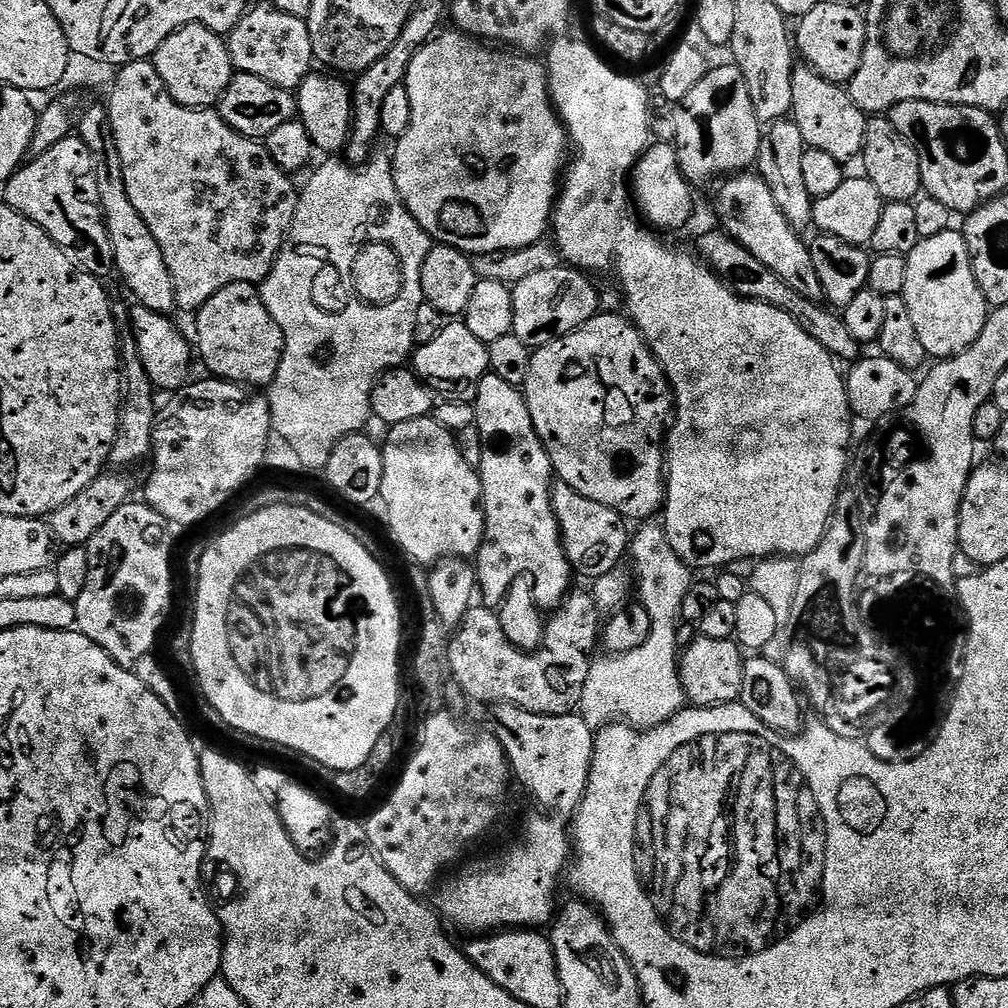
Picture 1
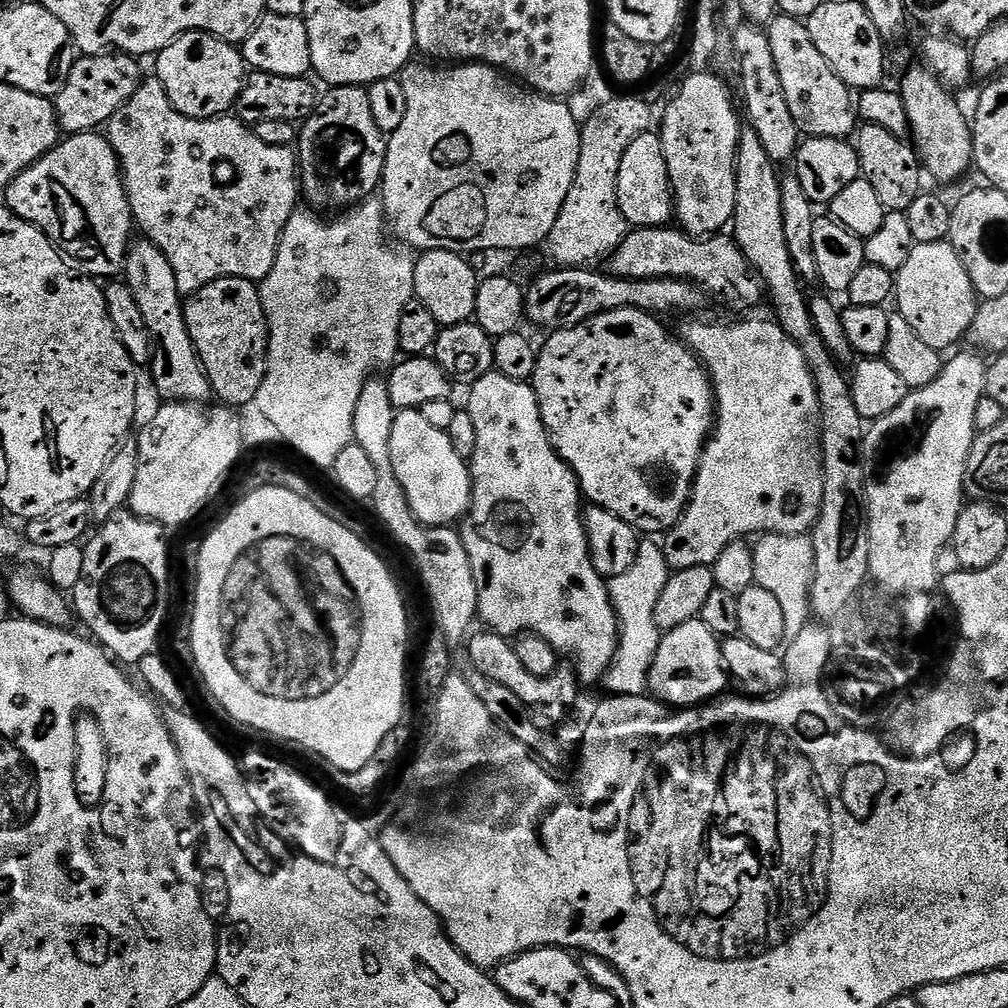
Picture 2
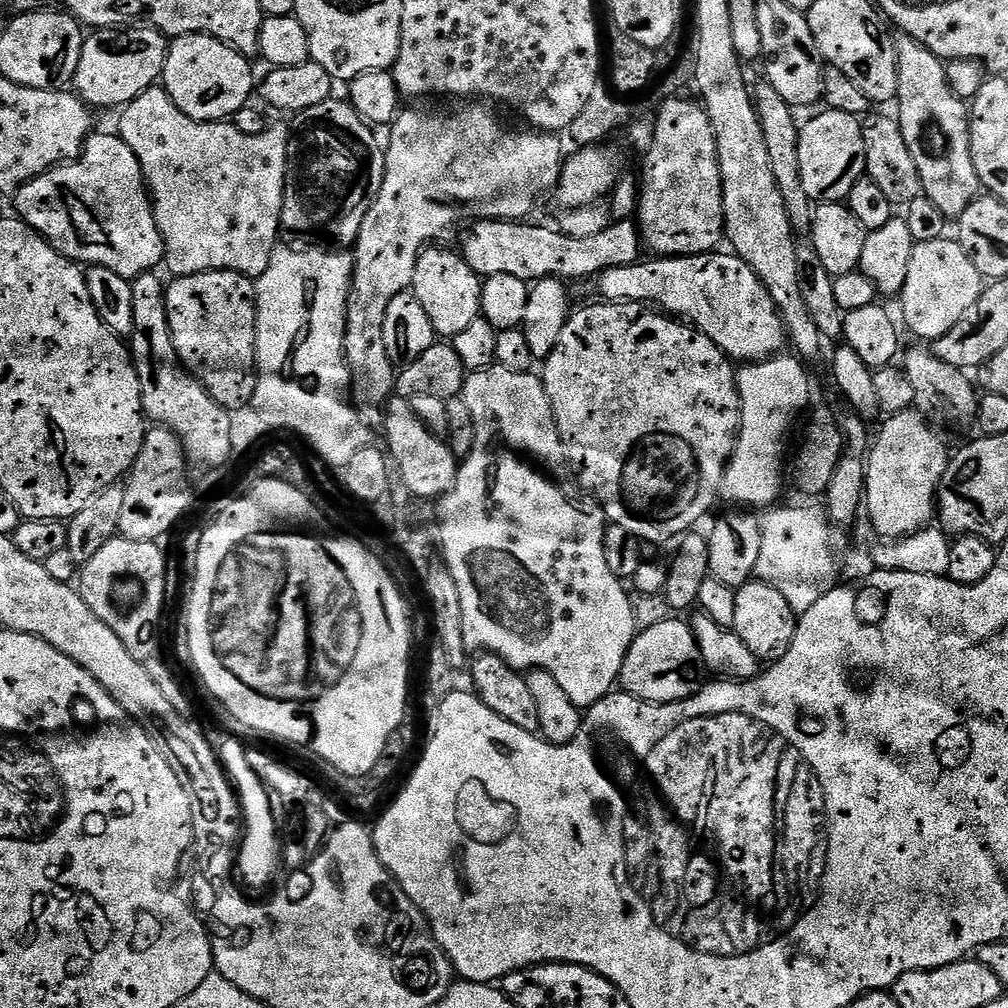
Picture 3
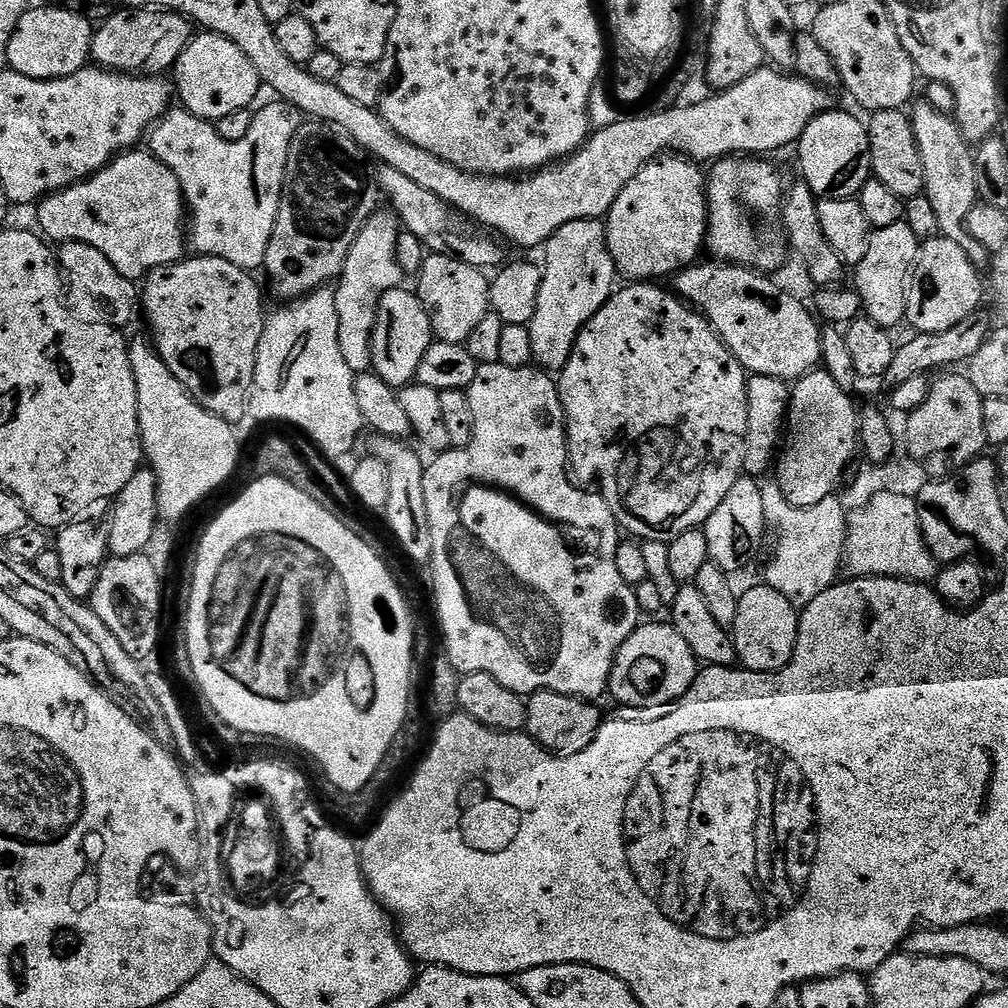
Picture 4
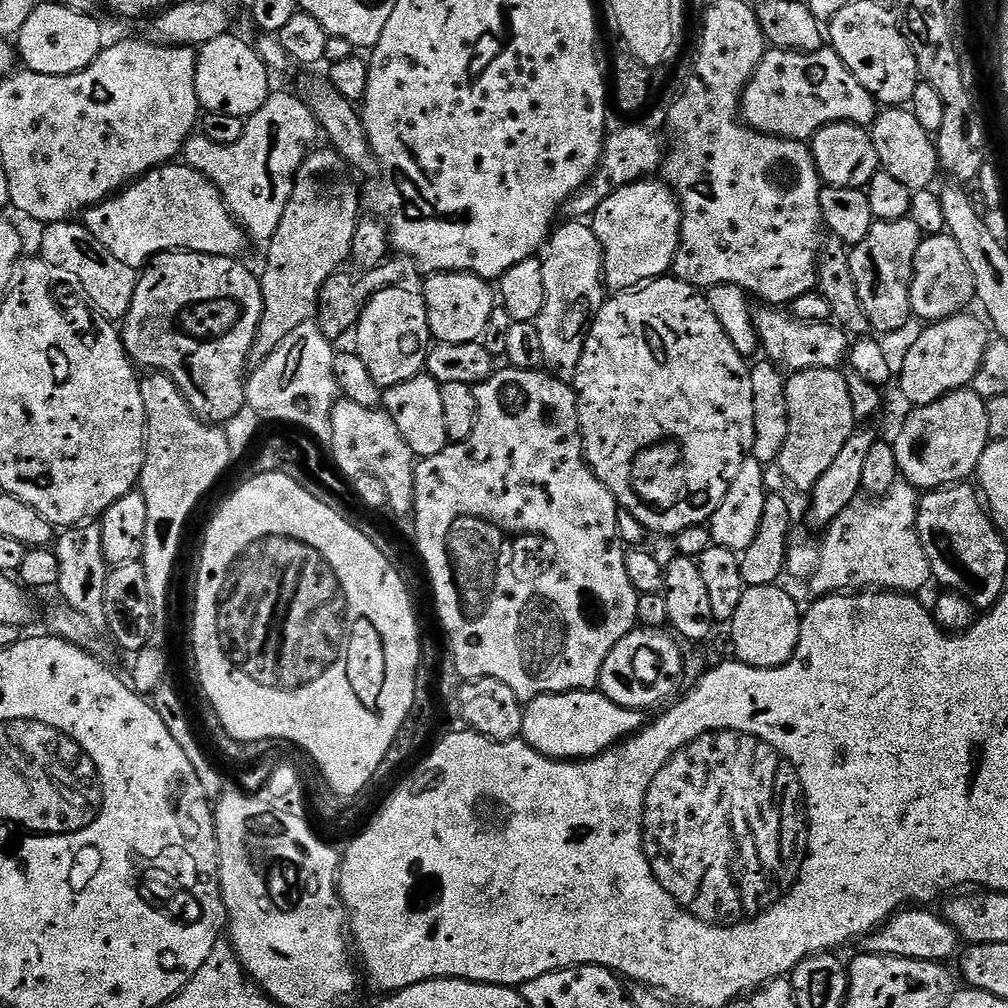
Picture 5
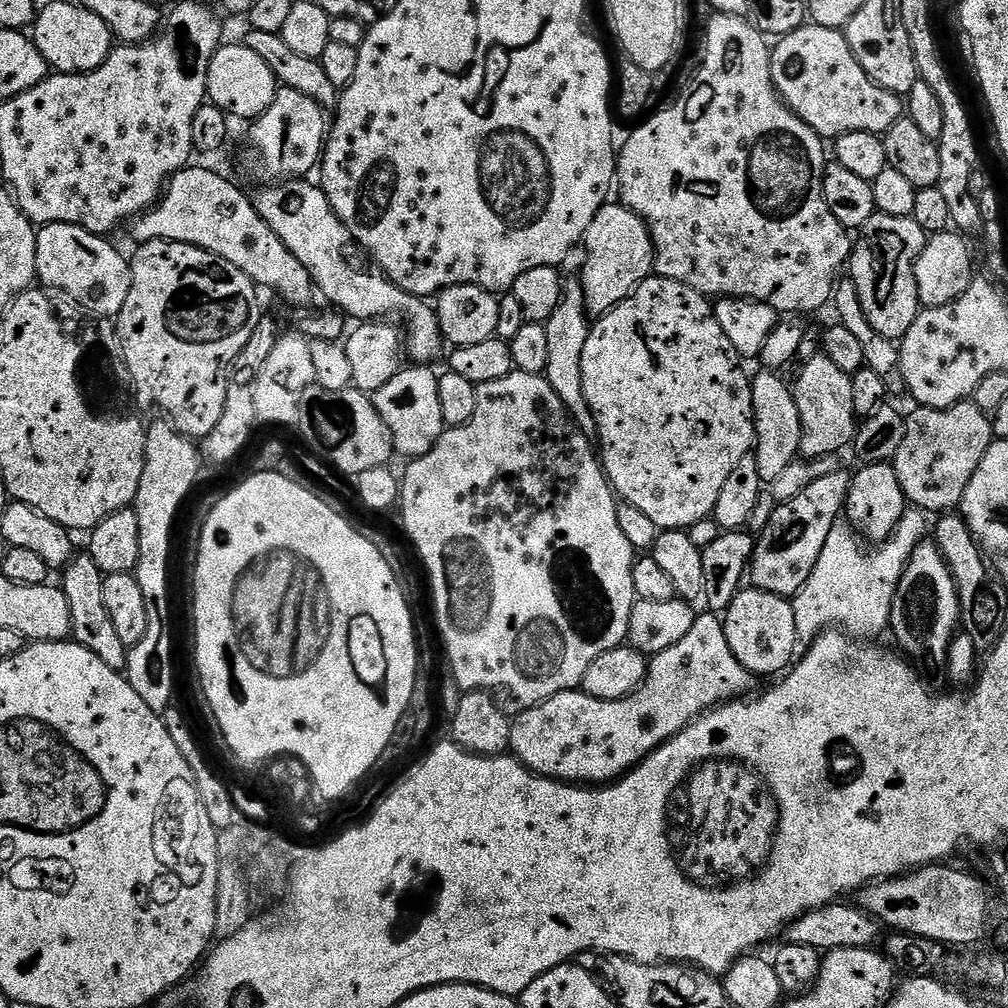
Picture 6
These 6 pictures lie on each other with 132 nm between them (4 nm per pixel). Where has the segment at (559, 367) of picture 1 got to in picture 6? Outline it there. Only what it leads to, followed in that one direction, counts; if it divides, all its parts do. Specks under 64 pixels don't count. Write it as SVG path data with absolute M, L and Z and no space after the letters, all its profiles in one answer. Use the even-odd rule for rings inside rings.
M655 274L641 282L632 295L627 296L623 302L611 308L605 316L599 317L599 319L589 327L586 346L582 346L582 386L584 387L584 402L587 411L590 413L590 416L592 412L593 418L596 419L596 428L600 431L600 444L604 447L604 456L602 452L602 467L607 475L609 485L618 493L619 499L631 504L632 507L638 510L642 510L642 514L646 514L646 518L650 518L650 522L654 522L657 529L688 530L692 525L699 522L699 520L709 519L709 517L715 513L716 503L722 494L722 486L726 486L726 478L730 478L734 466L738 466L738 462L745 460L749 453L753 451L756 443L756 421L752 414L752 386L750 383L750 376L747 376L747 374L736 365L736 360L732 357L732 344L734 344L733 337L726 335L722 330L722 326L718 326L718 318L716 317L709 297L705 296L703 292L695 292L693 288L686 286L682 282L674 282L670 278L657 276Z

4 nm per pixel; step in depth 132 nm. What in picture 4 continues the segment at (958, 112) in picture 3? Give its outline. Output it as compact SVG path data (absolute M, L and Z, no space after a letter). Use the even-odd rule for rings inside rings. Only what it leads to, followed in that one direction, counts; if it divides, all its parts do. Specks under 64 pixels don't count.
M926 102L918 104L911 109L910 119L914 138L918 142L918 150L922 154L924 167L922 192L930 198L934 214L938 214L940 236L958 242L958 246L962 246L962 250L972 259L973 264L987 265L990 260L988 249L983 248L968 232L968 215L978 203L973 145L969 144L967 138L960 133L960 128L949 113L934 110L934 106Z

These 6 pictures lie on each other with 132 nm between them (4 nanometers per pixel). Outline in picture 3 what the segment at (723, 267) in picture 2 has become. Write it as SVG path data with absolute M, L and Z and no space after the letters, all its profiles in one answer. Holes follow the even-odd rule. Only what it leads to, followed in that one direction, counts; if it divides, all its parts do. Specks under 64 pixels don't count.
M632 218L611 222L601 233L586 238L570 237L555 227L539 228L532 223L514 220L478 220L469 223L463 229L465 232L458 245L459 251L481 278L511 274L514 278L529 282L553 278L570 282L586 276L596 278L611 268L635 264L642 256L640 229Z

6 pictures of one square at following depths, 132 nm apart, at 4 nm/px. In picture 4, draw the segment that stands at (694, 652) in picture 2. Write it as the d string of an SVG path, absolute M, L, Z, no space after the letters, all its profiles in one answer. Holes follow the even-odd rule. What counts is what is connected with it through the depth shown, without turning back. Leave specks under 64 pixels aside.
M641 623L640 627L633 630L630 638L618 650L612 673L608 679L608 692L617 701L617 705L625 708L653 708L663 704L672 704L682 698L690 690L698 675L698 661L690 646L686 646L686 638L678 634L678 630L671 623L648 624Z

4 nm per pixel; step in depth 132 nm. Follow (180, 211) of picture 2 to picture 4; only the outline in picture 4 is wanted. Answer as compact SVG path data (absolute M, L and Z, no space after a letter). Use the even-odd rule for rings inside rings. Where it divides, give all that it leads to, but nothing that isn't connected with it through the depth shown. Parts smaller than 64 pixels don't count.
M287 102L276 103L280 104L268 104L261 112L257 111L255 115L253 115L250 134L246 134L246 138L242 138L238 142L230 142L226 138L222 138L218 134L218 130L213 121L203 120L201 116L195 116L193 112L187 111L180 106L173 107L171 110L165 112L164 117L157 120L147 133L147 151L151 152L156 159L161 160L167 168L174 170L174 174L178 178L178 182L184 191L184 199L187 207L190 209L190 248L193 253L201 256L222 258L226 262L234 262L234 266L238 266L239 268L246 268L249 270L263 269L266 250L270 246L270 238L274 234L274 226L276 225L276 219L278 218L280 200L284 197L284 186L288 175L288 161L292 151L292 141L296 139L302 127L302 114L294 105Z

